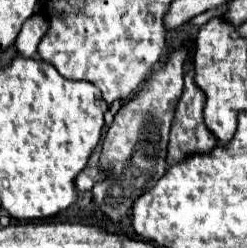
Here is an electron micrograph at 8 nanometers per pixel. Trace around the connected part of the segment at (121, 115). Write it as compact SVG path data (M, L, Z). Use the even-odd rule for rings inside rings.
M175 50L167 64L155 70L149 80L143 84L141 92L125 102L117 112L107 136L103 140L99 166L109 170L109 174L93 186L93 198L113 222L121 222L133 206L133 200L139 198L145 188L151 188L167 170L167 140L169 128L173 122L173 114L183 92L183 62L187 58L187 50Z

